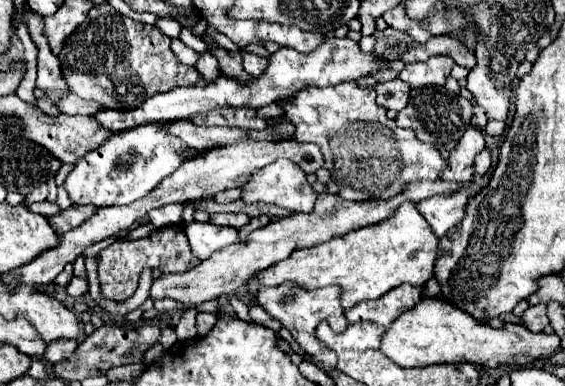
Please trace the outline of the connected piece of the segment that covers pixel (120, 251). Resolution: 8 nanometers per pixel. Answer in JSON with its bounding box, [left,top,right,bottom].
[96,225,200,301]

